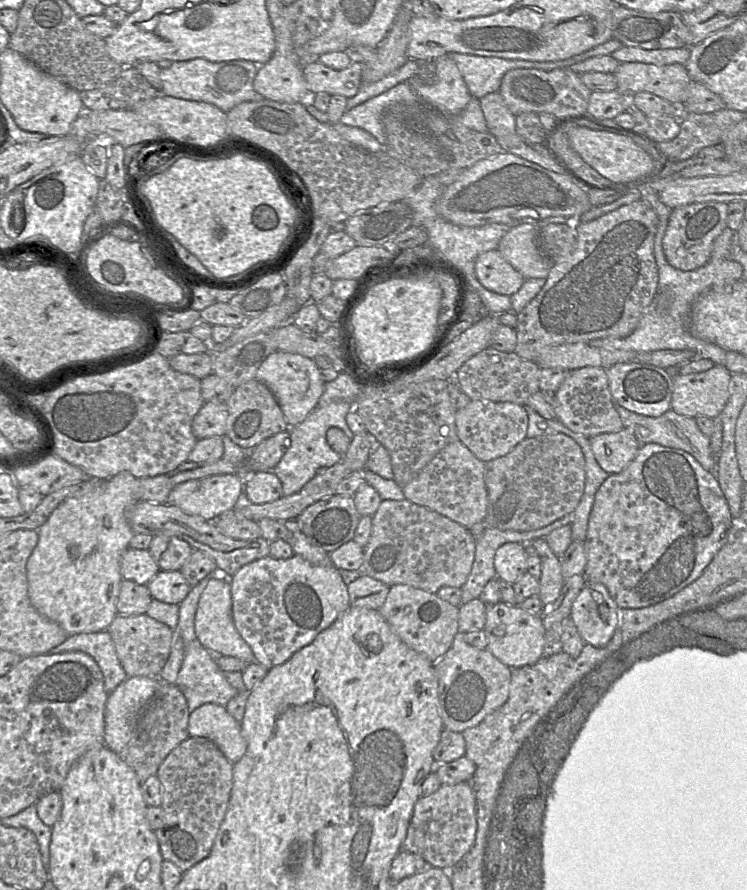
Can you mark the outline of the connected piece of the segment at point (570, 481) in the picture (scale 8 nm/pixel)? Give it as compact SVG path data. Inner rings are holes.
M545 434L525 438L509 453L485 463L484 481L487 489L486 527L500 530L528 531L570 517L584 490L585 461L580 446L569 436Z

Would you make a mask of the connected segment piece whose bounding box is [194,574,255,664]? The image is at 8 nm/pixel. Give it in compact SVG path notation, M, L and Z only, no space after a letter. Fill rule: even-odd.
M221 574L211 576L201 593L194 618L194 629L200 644L213 655L234 657L246 664L255 661L251 648L240 636L233 623L231 586L229 579Z

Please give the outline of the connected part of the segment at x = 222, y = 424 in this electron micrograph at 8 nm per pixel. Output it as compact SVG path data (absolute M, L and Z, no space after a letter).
M205 402L192 421L192 431L197 439L222 437L227 432L228 410L226 403Z

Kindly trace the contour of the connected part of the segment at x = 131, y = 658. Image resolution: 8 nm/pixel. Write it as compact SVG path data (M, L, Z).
M117 614L106 630L112 638L117 657L127 676L158 677L171 651L172 629L147 614Z

